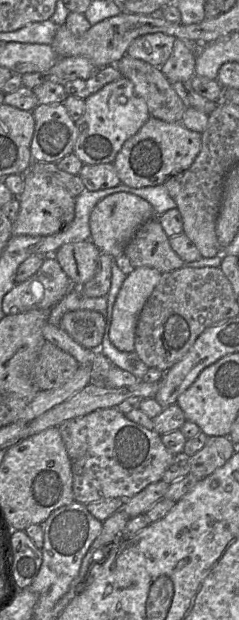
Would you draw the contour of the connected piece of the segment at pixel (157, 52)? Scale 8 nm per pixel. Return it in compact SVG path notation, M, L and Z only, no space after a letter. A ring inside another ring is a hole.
M149 33L135 39L128 47L126 55L161 67L171 56L175 41L176 37L172 35Z

